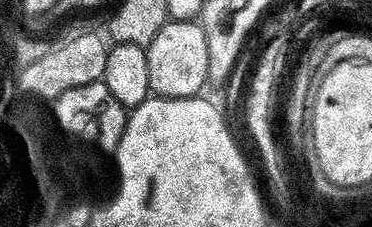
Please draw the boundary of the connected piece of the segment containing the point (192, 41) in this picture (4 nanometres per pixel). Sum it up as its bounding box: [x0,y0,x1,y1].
[147,21,209,98]

